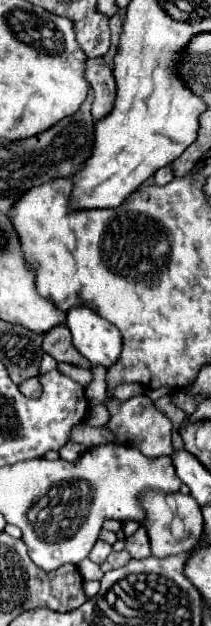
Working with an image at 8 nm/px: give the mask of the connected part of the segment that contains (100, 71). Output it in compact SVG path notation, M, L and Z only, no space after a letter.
M89 58L87 60L87 80L91 82L91 88L95 92L93 98L93 118L101 120L105 118L115 100L115 78L111 68L103 62L103 58Z

